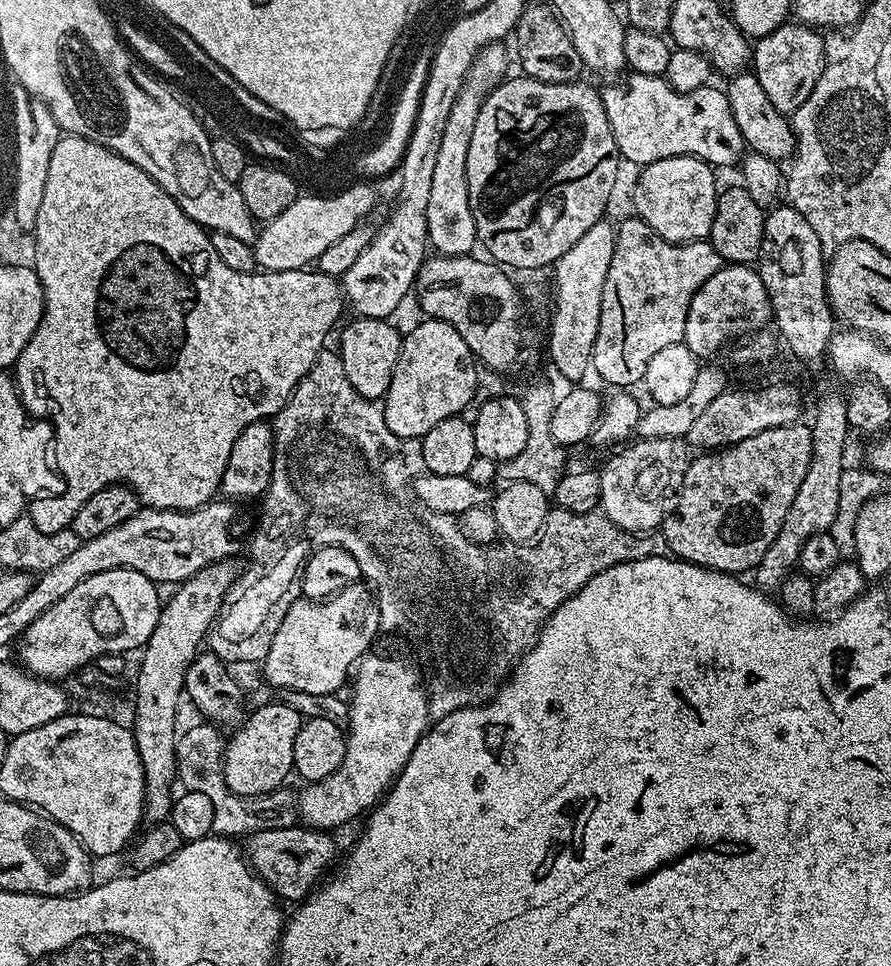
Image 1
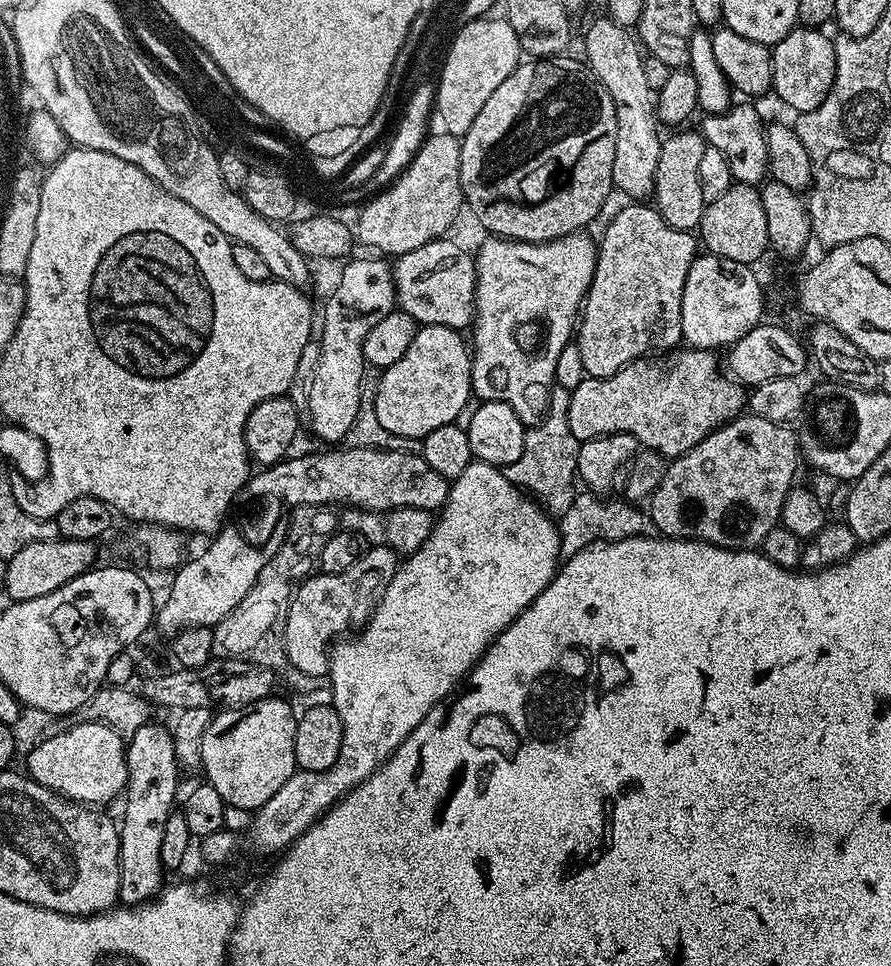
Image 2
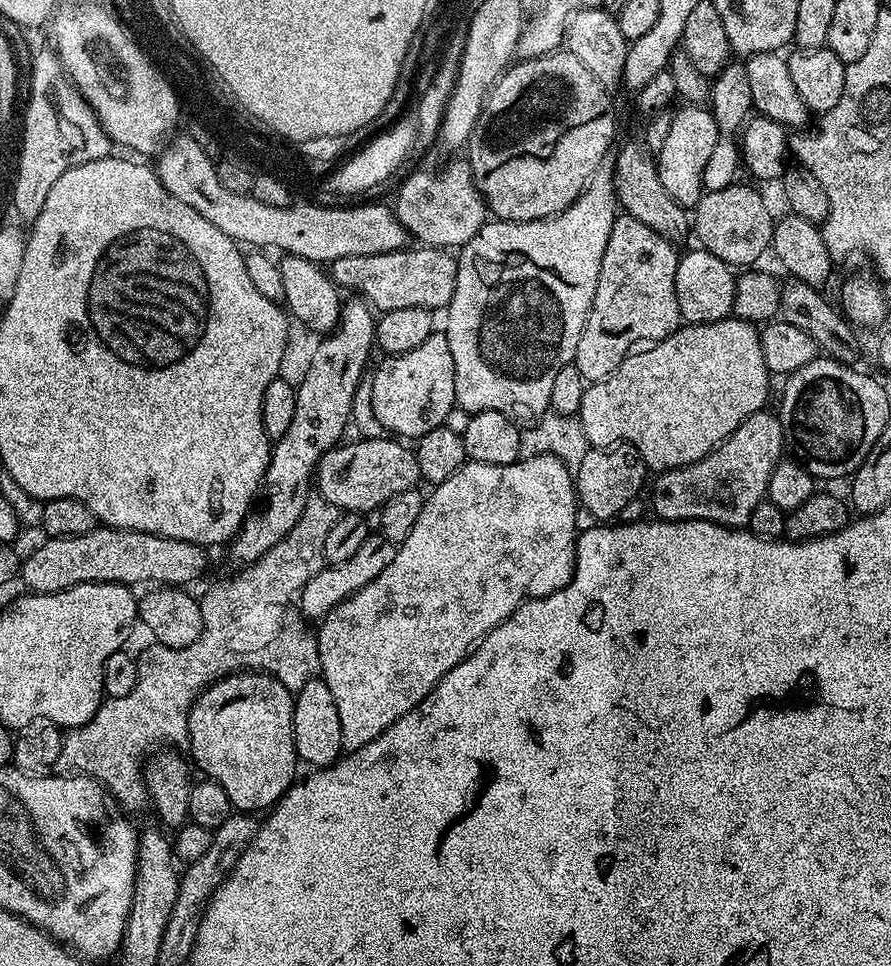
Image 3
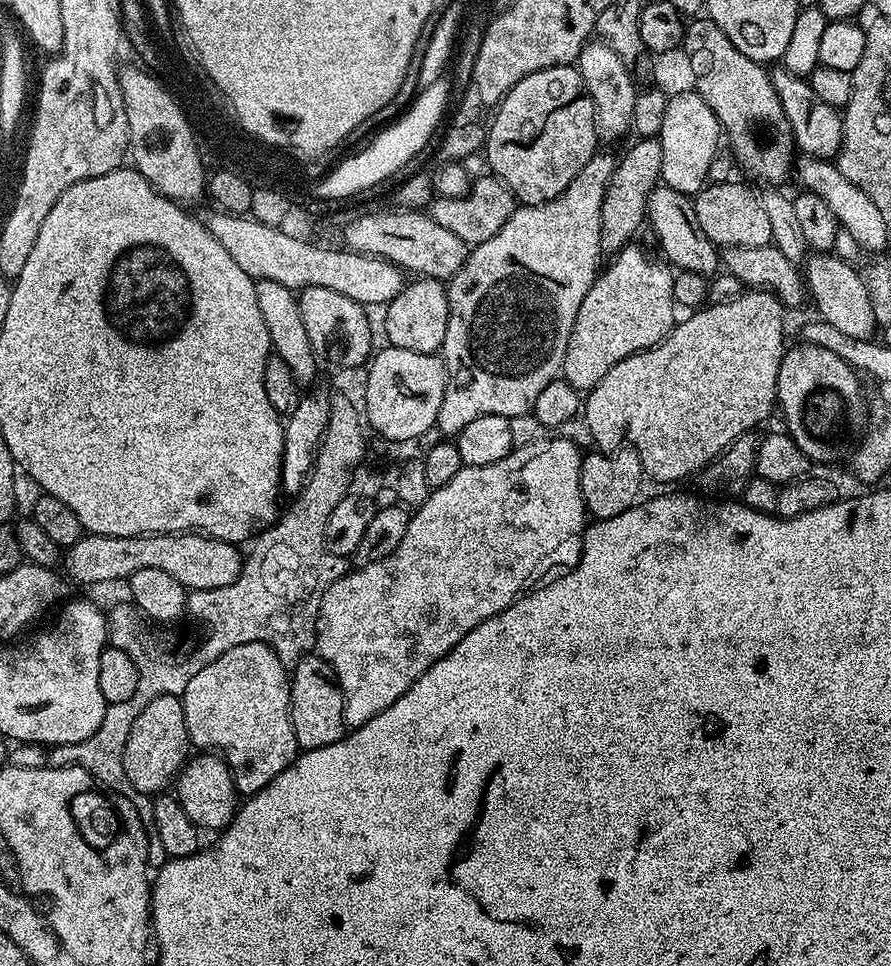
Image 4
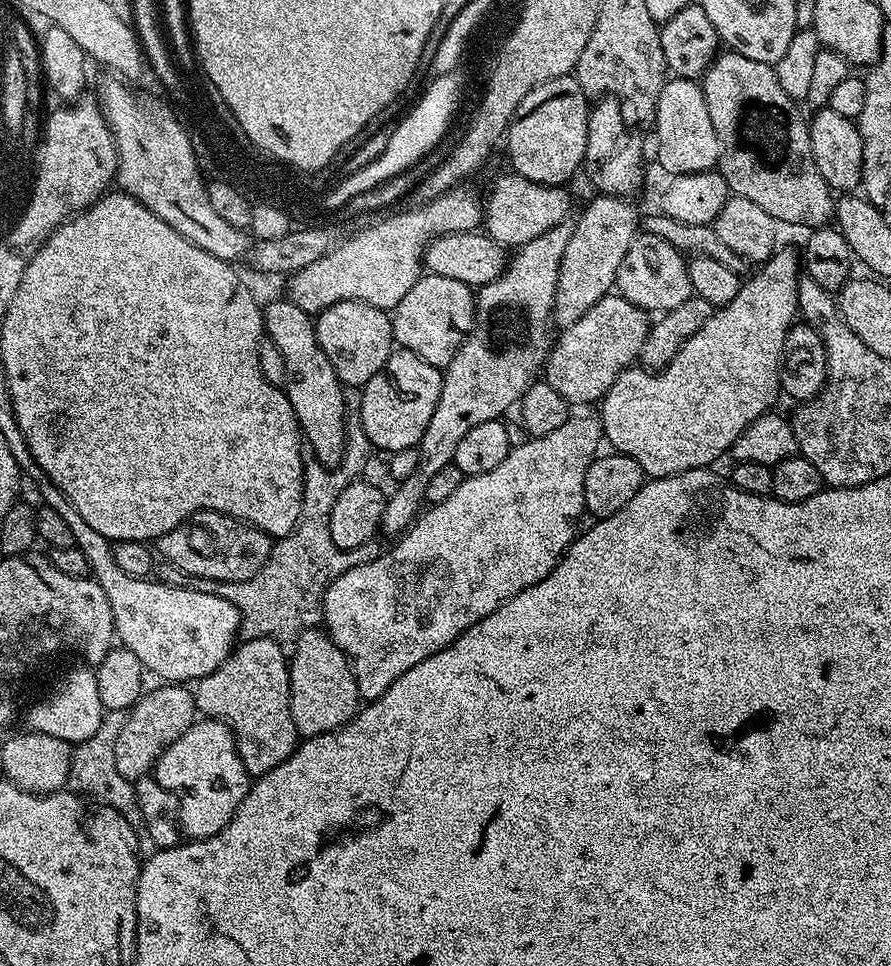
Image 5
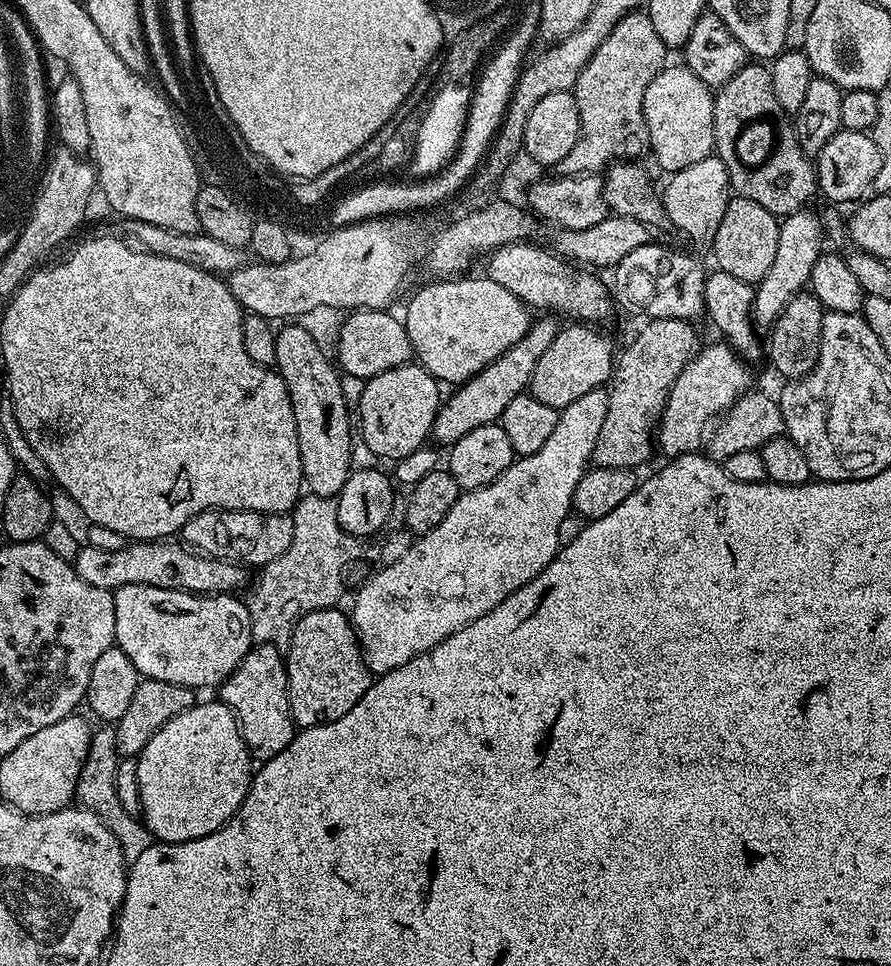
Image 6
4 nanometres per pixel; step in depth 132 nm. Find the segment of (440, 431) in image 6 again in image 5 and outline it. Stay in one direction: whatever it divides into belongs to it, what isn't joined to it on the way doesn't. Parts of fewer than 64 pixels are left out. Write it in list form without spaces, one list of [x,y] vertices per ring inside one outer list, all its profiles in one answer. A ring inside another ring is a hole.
[[[601,194],[594,197],[583,210],[575,228],[573,226],[571,229],[559,264],[552,315],[553,323],[560,328],[573,325],[602,297],[611,293],[615,287],[618,266],[638,230],[638,216],[636,220],[636,210],[629,199]]]

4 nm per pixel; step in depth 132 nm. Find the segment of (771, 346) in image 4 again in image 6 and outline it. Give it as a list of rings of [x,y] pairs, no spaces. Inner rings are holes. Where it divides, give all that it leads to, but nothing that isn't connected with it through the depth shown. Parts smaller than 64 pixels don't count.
[[[801,210],[780,220],[778,251],[774,253],[774,263],[766,273],[766,278],[760,280],[752,303],[752,315],[761,329],[762,327],[764,330],[771,329],[776,319],[782,314],[782,310],[786,310],[786,306],[790,306],[792,299],[801,295],[809,287],[814,262],[818,262],[818,258],[825,251],[825,221],[819,220],[814,213],[807,211]],[[719,343],[708,344],[705,348],[703,345],[682,374],[678,374],[678,382],[674,382],[670,390],[658,425],[658,448],[665,452],[665,457],[697,451],[713,421],[723,417],[728,407],[753,387],[752,372],[748,369],[751,367],[727,343]]]

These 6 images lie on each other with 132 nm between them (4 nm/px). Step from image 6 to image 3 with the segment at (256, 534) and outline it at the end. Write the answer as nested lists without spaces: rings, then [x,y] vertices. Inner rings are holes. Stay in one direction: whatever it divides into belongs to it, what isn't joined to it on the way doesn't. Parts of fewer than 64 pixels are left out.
[[[97,526],[94,531],[81,536],[54,536],[43,541],[29,556],[22,560],[22,581],[25,589],[36,594],[61,592],[79,584],[148,584],[152,586],[188,586],[204,572],[208,556],[199,544],[185,540],[175,540],[165,536],[155,536],[149,532],[131,532],[128,528],[109,528]]]

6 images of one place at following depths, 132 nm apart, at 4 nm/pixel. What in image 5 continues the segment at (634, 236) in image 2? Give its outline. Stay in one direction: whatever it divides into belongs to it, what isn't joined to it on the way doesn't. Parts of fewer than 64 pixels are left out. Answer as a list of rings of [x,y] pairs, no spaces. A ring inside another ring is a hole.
[[[622,294],[606,295],[573,325],[565,327],[557,340],[555,337],[542,369],[543,379],[569,405],[595,405],[604,399],[616,379],[639,361],[649,327],[650,316],[643,308],[634,306]]]

